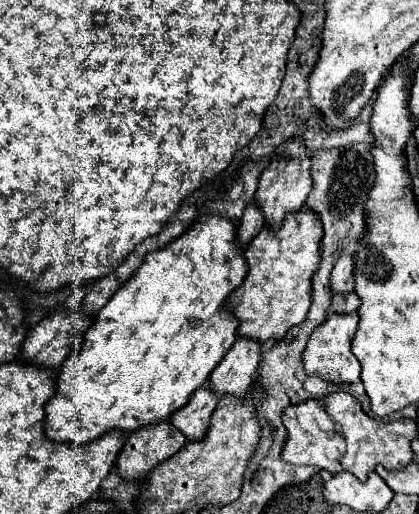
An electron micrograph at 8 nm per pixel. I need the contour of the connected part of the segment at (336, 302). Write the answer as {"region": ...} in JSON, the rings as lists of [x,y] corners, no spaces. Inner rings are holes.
{"region":[[[351,292],[351,294],[337,294],[337,296],[333,296],[333,300],[331,300],[329,312],[353,314],[353,312],[357,312],[357,306],[359,306],[359,302],[357,302],[355,292]]]}

